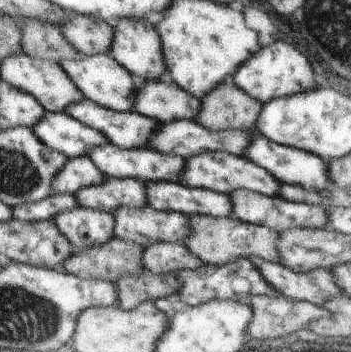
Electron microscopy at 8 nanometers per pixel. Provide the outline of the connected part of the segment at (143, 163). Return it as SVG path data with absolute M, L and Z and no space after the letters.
M110 143L108 145L99 145L98 147L90 147L87 156L96 163L96 167L108 178L139 179L146 183L150 183L150 181L178 183L180 175L182 175L182 169L184 169L184 163L186 163L183 157L166 155L166 152L156 151L150 146L125 150Z

